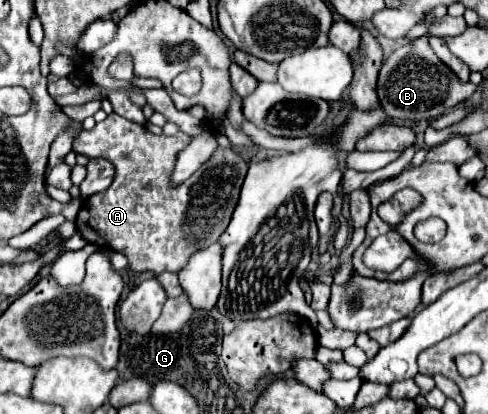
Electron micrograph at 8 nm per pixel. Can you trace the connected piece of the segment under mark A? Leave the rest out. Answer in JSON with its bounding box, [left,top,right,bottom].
[75,113,247,271]

